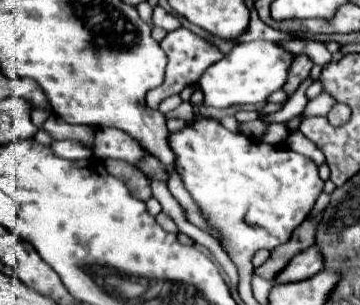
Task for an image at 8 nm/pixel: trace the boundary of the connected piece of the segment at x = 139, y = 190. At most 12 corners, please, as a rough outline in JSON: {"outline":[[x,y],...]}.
{"outline":[[106,160],[138,200],[152,196],[148,176],[124,160]]}

